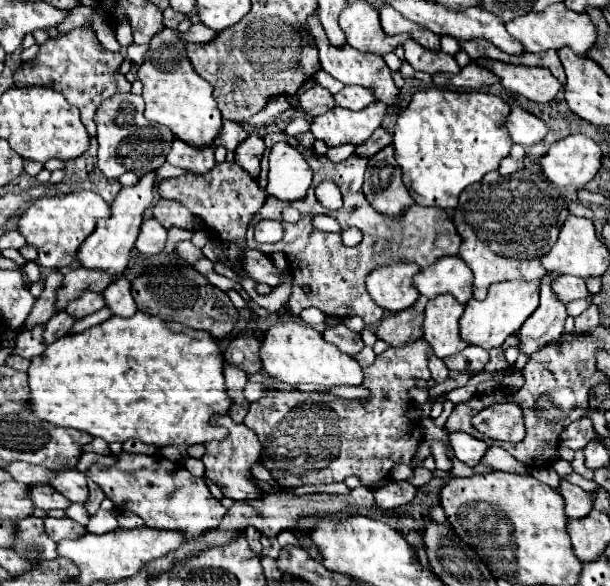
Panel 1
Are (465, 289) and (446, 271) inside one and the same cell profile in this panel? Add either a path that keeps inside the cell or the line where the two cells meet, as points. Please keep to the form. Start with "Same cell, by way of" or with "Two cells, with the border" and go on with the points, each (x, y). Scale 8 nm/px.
Same cell, by way of (445, 272)

